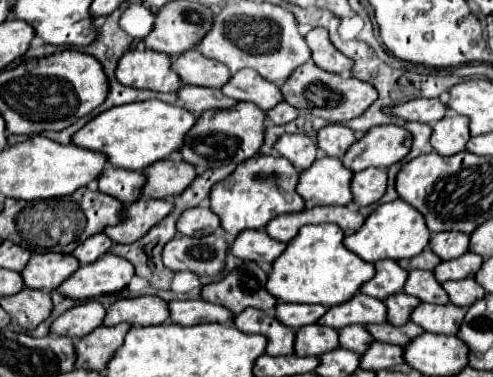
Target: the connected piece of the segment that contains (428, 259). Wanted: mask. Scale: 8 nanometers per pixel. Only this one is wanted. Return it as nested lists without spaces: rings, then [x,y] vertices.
[[[427,247],[421,255],[417,255],[415,259],[403,259],[399,261],[399,265],[403,269],[435,269],[441,263],[441,259]]]

